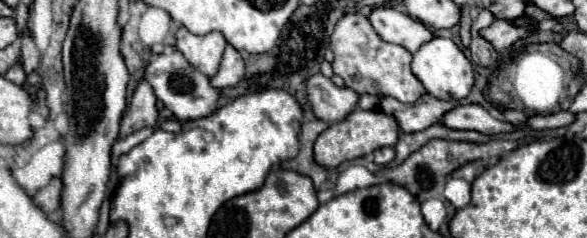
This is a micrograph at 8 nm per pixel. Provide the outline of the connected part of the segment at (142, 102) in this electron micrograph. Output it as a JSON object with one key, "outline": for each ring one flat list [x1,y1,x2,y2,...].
{"outline":[[141,81,131,97,131,105,127,107,123,119,121,119,121,131,119,139,125,139,137,129,143,127,155,127,157,125,157,105,155,105,155,93,147,81]]}

